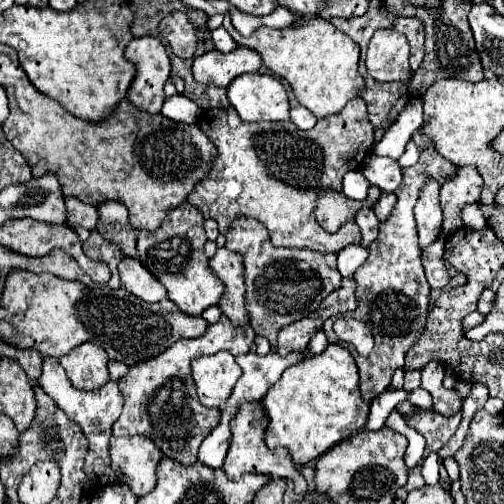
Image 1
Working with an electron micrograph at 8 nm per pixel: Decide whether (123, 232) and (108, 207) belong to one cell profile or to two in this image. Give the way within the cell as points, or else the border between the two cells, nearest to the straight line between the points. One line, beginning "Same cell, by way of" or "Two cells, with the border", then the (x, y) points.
Same cell, by way of (122, 219)

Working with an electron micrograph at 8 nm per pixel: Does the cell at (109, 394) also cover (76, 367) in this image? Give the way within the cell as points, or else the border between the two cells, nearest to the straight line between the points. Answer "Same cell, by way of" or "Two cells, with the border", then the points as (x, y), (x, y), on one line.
Two cells, with the border (59, 358), (62, 367), (67, 371), (71, 384), (79, 390), (96, 390), (102, 388), (110, 381)

